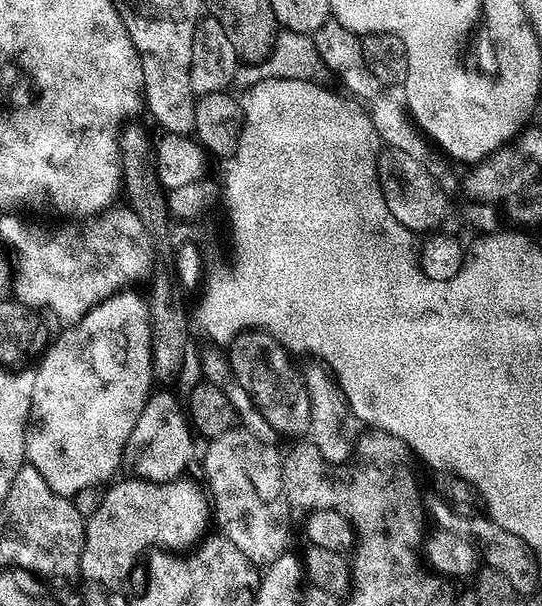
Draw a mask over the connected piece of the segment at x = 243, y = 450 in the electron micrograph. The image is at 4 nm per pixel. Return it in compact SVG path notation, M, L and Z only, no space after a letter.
M236 427L225 431L225 435L217 435L216 437L210 438L206 442L207 450L203 453L203 477L202 480L205 482L206 492L209 494L210 504L213 506L214 512L217 514L217 521L219 517L219 525L222 536L226 540L230 541L233 547L237 547L237 551L241 551L241 555L245 555L247 560L256 567L266 567L274 563L285 552L285 546L283 546L283 525L279 522L279 500L282 499L283 493L285 494L285 473L281 468L281 461L274 457L270 453L271 449L266 444L258 441L253 435L249 434L242 427Z

